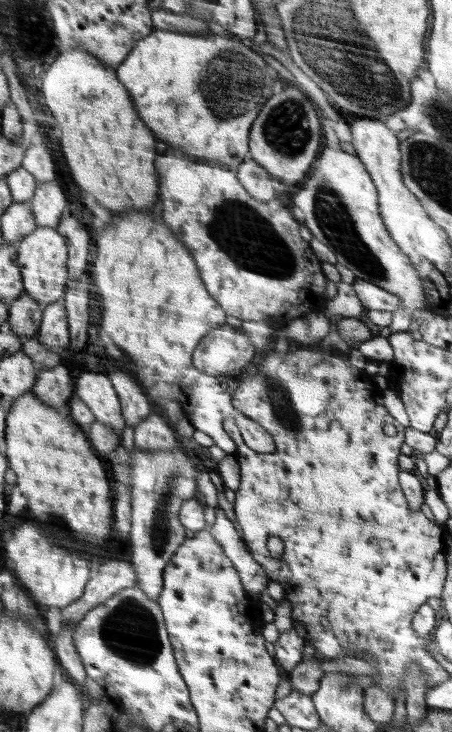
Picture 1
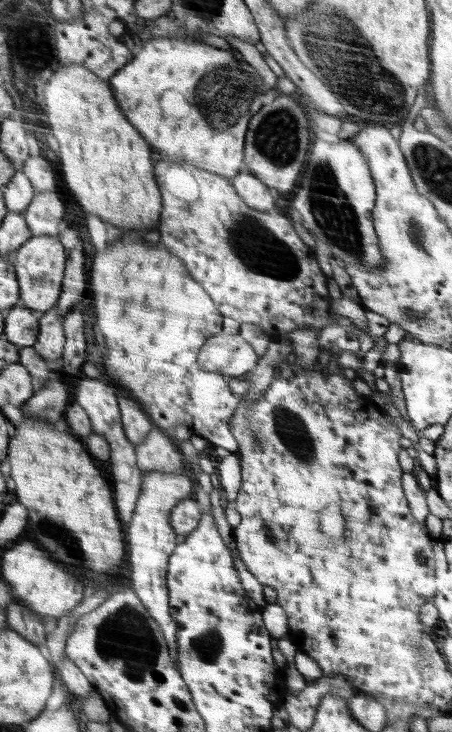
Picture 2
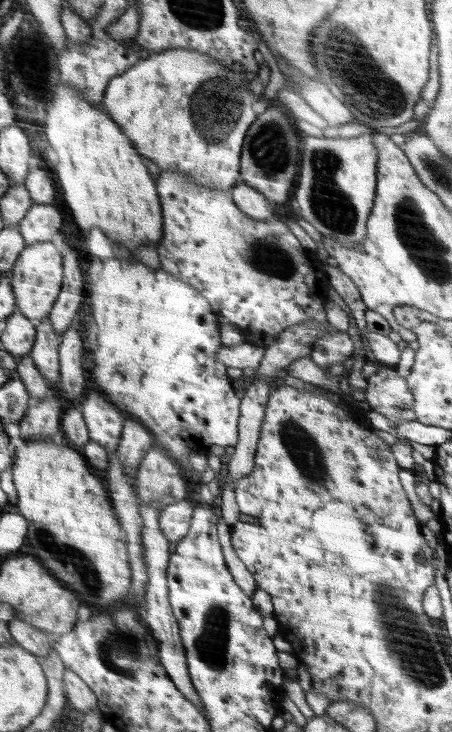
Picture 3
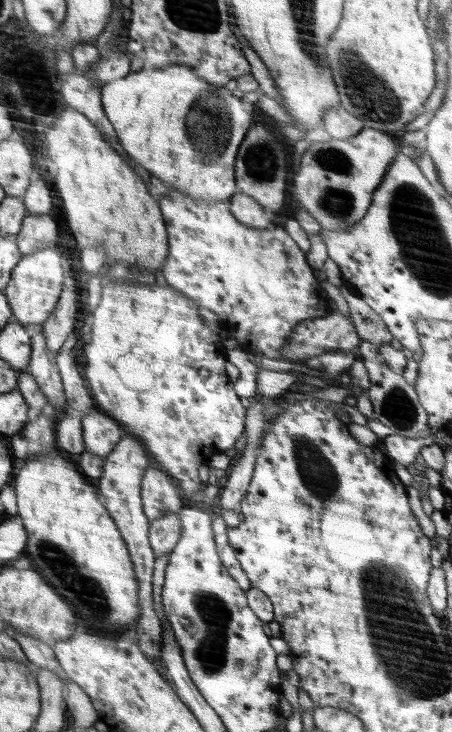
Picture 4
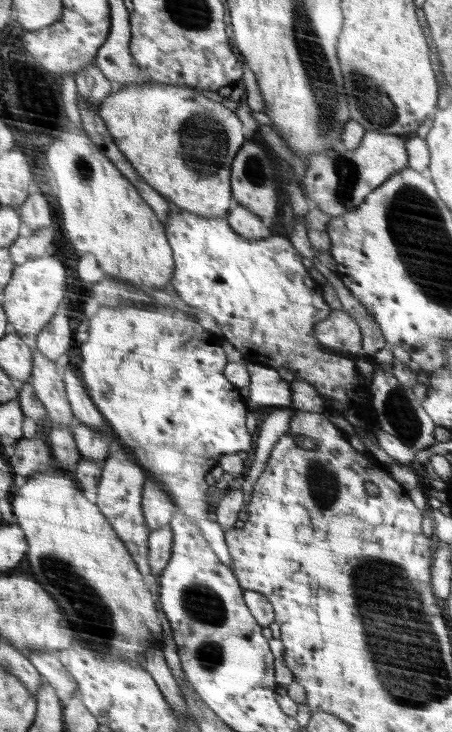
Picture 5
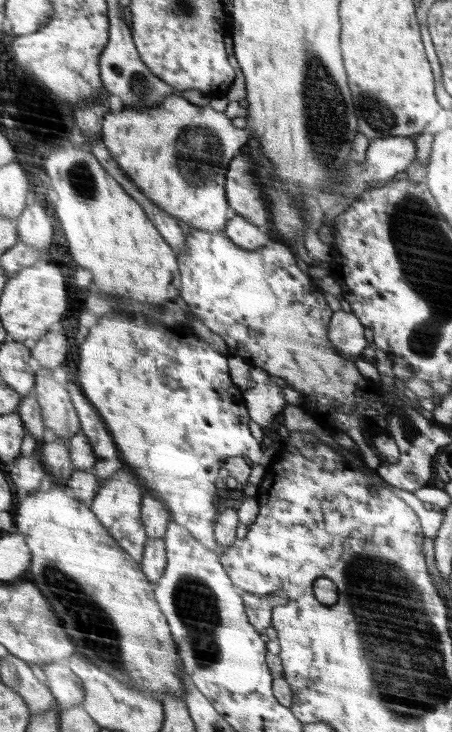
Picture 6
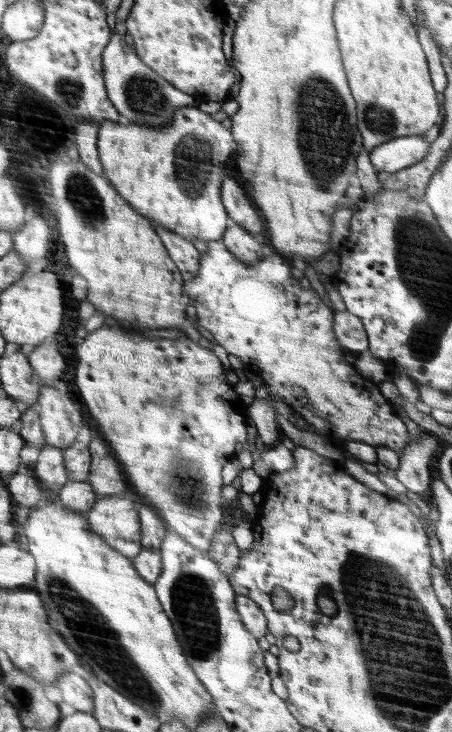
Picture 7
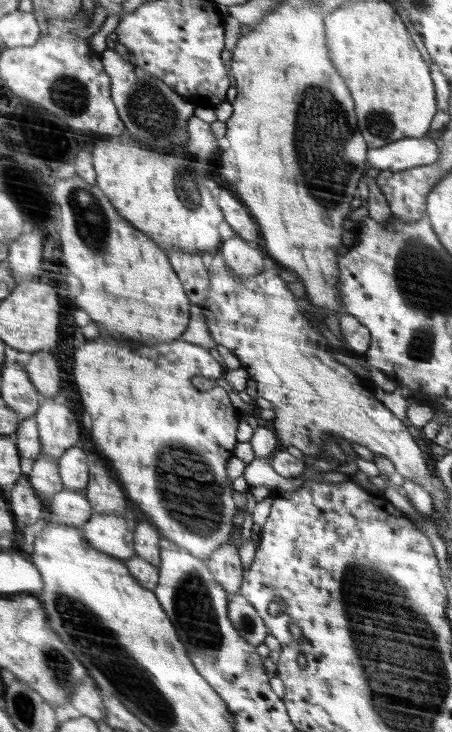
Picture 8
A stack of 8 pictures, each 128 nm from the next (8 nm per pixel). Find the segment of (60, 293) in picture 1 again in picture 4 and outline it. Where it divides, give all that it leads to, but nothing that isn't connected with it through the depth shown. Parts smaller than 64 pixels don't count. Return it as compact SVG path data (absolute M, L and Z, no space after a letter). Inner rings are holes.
M56 247L40 250L36 254L30 254L22 259L15 268L12 282L6 289L8 299L14 310L14 318L22 324L42 325L53 315L60 303L65 289L67 275L64 272L62 252Z

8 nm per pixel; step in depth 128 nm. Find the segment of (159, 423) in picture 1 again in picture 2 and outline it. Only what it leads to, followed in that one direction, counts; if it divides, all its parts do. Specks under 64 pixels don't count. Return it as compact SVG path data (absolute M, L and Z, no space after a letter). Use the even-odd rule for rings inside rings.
M154 426L145 441L135 448L137 467L140 472L179 472L185 464L178 443L163 430Z

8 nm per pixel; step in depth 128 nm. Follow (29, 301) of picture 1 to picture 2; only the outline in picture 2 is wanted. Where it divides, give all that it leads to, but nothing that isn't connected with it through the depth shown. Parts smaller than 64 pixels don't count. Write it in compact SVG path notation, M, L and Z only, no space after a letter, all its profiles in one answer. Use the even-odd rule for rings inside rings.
M18 307L7 313L5 334L21 348L34 346L41 333L40 314L28 307Z

